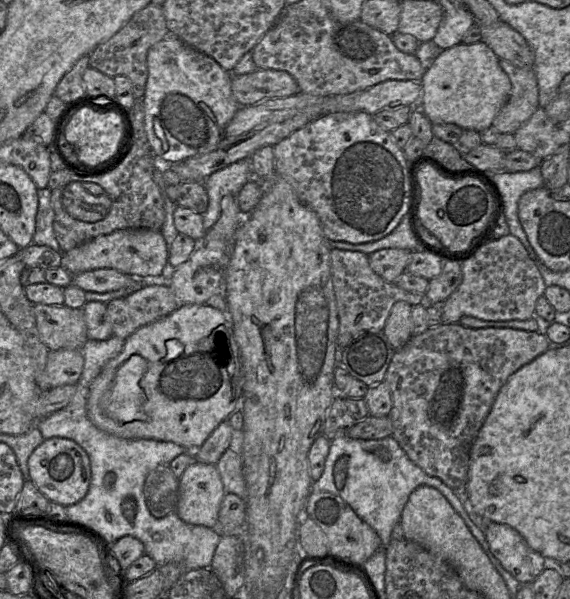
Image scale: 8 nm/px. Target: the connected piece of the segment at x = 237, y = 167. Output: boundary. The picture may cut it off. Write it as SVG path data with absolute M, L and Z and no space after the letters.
M240 160L214 172L203 181L208 193L208 207L202 214L206 231L220 217L222 198L227 195L236 196L242 187L250 181L251 171L249 161Z

